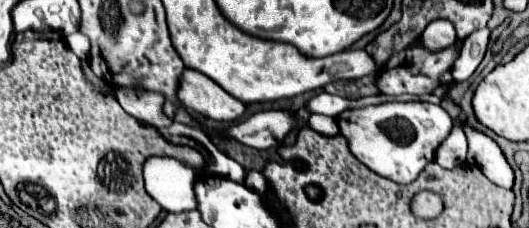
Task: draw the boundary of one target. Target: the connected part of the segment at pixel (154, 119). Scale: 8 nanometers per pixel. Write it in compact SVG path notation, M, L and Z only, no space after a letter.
M141 87L115 89L115 95L117 93L119 93L119 105L135 119L153 127L173 125L173 119L161 113L161 105L165 105L165 97L161 97L161 93L145 93L145 89Z

